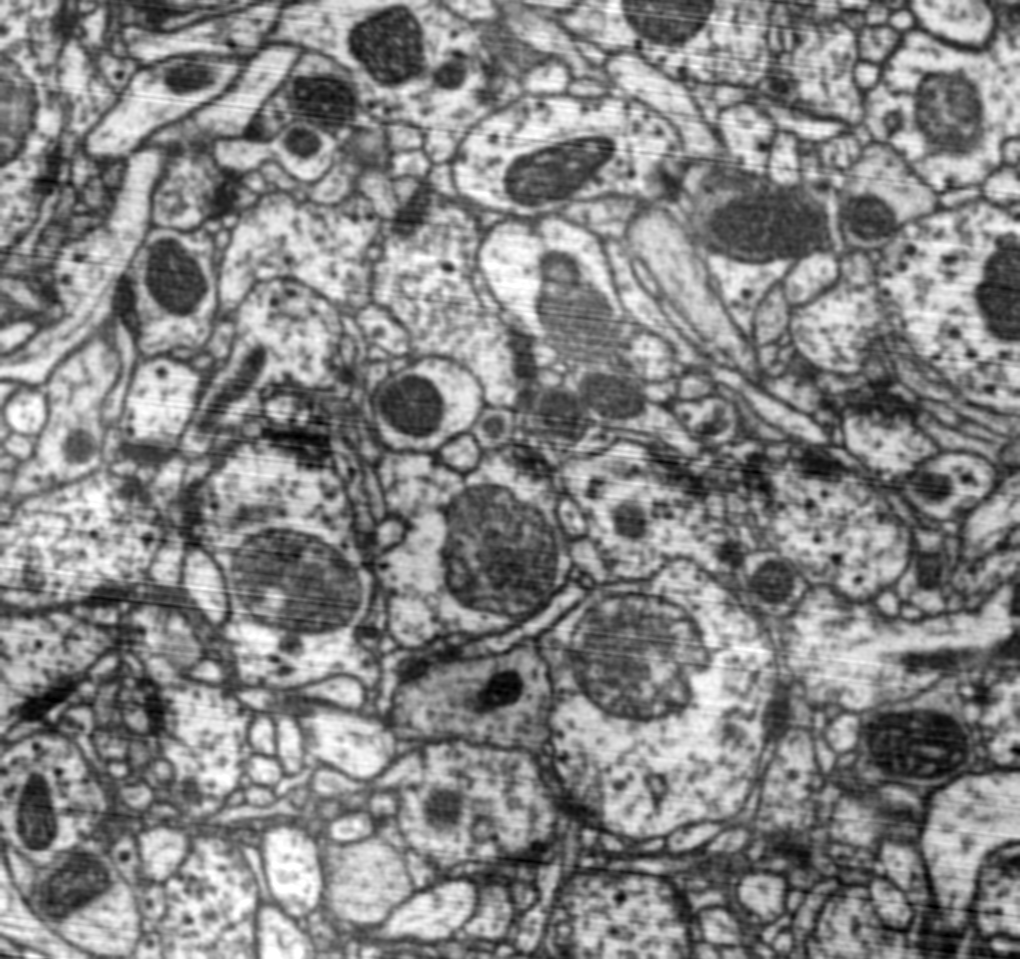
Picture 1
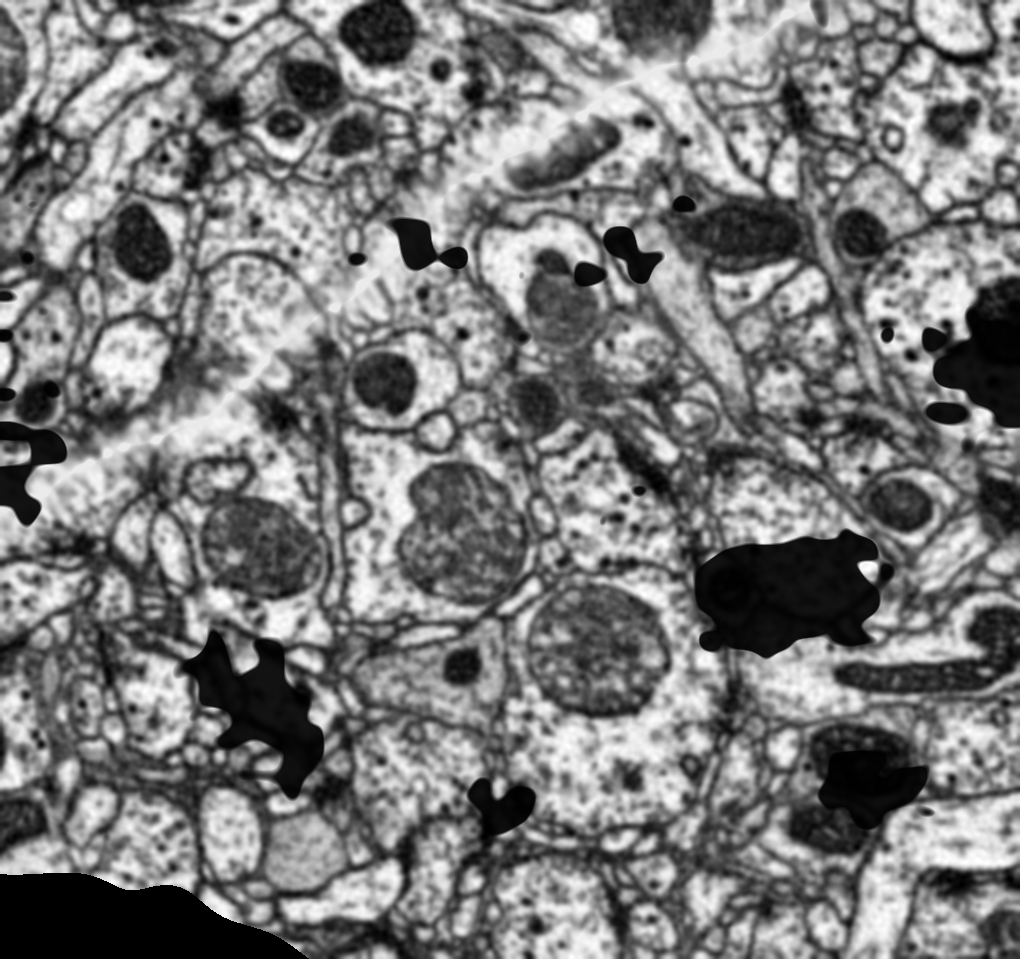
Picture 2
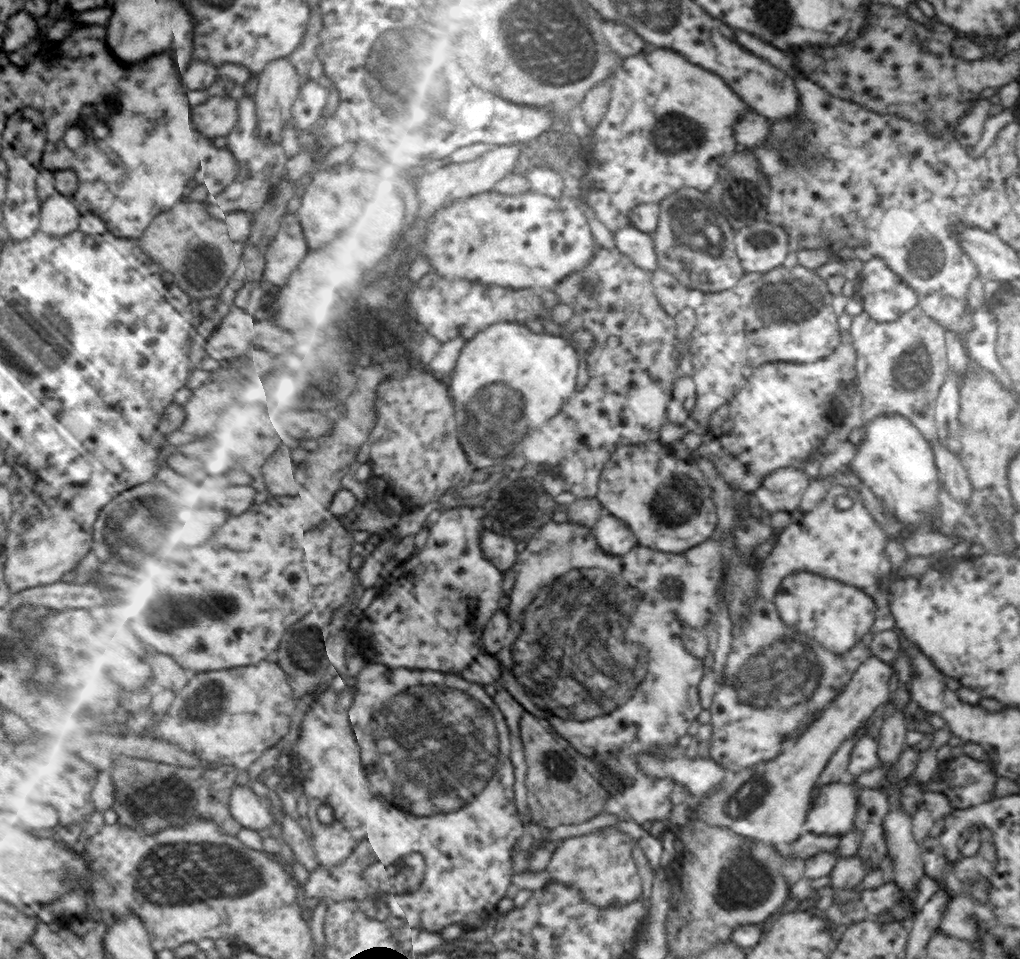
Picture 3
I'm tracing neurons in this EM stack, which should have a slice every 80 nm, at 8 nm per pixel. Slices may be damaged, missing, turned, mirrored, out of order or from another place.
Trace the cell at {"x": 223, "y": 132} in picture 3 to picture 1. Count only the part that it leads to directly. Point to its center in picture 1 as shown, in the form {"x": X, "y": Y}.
{"x": 876, "y": 44}

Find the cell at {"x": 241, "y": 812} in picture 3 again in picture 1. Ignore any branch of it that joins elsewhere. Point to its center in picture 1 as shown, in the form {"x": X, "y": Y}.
{"x": 842, "y": 733}

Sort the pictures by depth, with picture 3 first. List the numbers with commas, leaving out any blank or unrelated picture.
3, 2, 1

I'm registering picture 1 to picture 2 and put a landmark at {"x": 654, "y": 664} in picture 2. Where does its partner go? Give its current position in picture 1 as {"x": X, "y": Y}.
{"x": 700, "y": 666}

